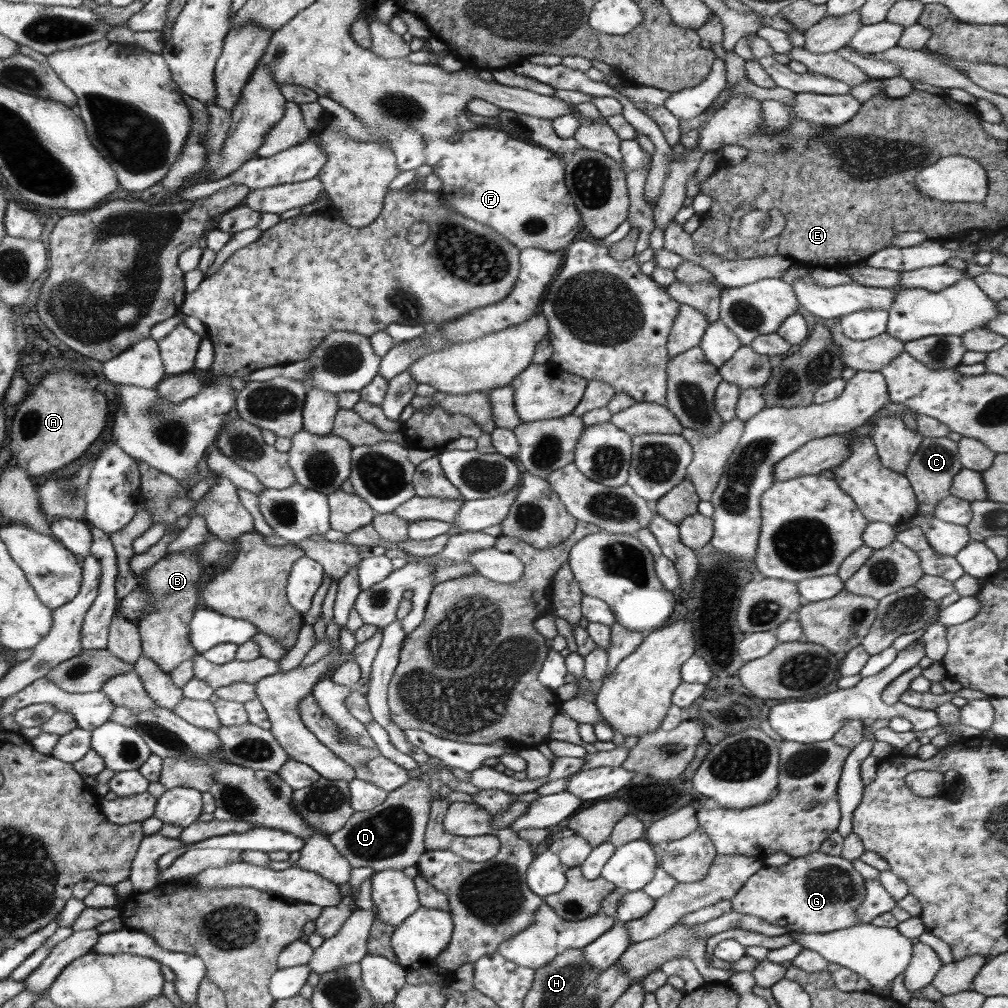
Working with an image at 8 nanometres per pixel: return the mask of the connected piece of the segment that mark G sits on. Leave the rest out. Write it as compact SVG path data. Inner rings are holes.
M818 850L790 859L782 866L764 864L742 885L730 903L734 911L757 916L774 926L783 926L790 933L822 934L860 924L857 910L864 897L864 878L852 861Z

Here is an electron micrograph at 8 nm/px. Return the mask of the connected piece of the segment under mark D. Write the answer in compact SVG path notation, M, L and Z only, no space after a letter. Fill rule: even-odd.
M414 776L404 786L388 793L385 801L375 808L354 811L346 825L327 839L351 867L370 866L375 871L402 871L416 865L426 850L424 838L433 795L429 784Z

